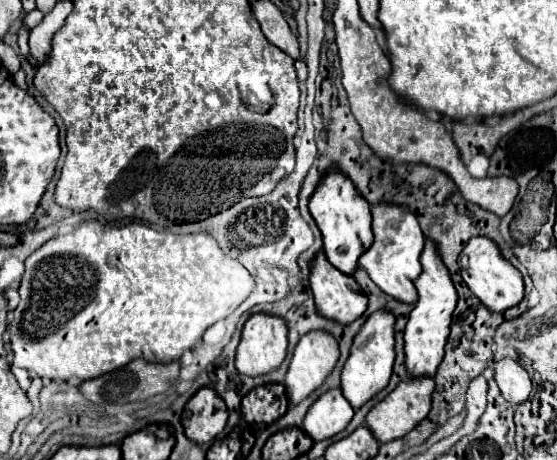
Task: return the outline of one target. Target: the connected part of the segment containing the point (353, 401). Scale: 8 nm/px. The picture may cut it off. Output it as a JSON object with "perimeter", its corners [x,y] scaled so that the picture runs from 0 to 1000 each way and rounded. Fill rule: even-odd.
{"perimeter":[[[671,678],[628,757],[628,778],[621,783],[610,813],[610,843],[636,891],[654,883],[668,861],[693,843],[707,791],[707,687],[700,678]]]}

